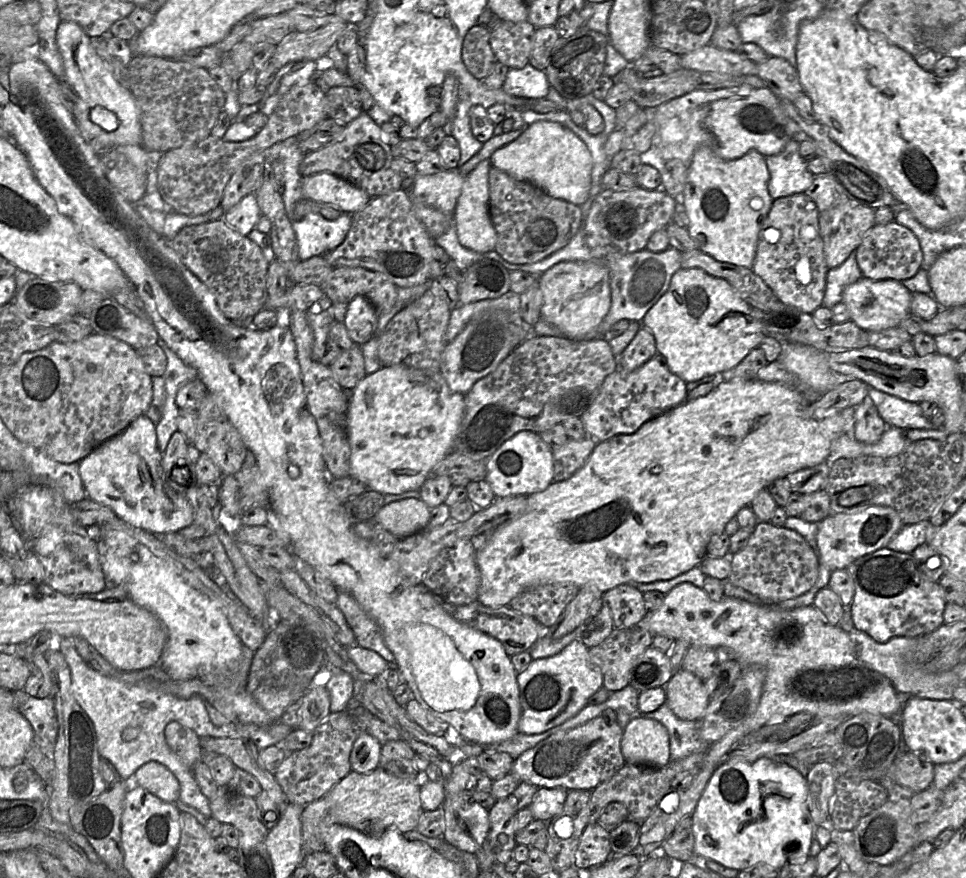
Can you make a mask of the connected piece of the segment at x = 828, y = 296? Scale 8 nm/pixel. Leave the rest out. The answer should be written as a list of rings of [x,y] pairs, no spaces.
[[[855,251],[839,266],[829,269],[822,306],[831,309],[842,302],[844,289],[862,277]]]

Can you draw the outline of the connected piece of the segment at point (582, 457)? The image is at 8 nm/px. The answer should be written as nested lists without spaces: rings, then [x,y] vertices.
[[[590,438],[577,441],[568,441],[553,452],[554,481],[560,482],[569,479],[588,461],[597,444]]]

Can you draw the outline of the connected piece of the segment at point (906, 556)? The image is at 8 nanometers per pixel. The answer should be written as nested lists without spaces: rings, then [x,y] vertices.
[[[888,547],[855,559],[846,568],[854,583],[854,595],[849,606],[854,628],[867,633],[878,642],[894,636],[915,637],[928,634],[943,622],[946,597],[938,581],[929,580],[918,568],[911,553],[898,552]]]

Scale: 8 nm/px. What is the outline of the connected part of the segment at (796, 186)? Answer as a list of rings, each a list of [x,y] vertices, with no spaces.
[[[790,139],[779,154],[766,157],[766,164],[770,174],[768,191],[774,200],[798,193],[805,193],[813,183],[815,176],[809,172],[807,162],[800,156],[799,147],[797,141]]]

